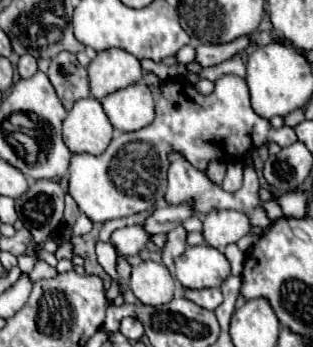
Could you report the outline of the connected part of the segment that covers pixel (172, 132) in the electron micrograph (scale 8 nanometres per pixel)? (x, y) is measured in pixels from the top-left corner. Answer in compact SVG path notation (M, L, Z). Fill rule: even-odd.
M237 75L217 79L209 95L201 95L195 85L181 77L165 79L159 85L155 107L157 115L151 125L131 133L117 133L103 155L79 153L73 157L69 193L93 223L153 211L165 197L169 153L181 153L195 169L205 171L211 161L237 161L271 141L279 147L289 147L297 141L293 129L273 129L267 119L253 111L249 87Z

